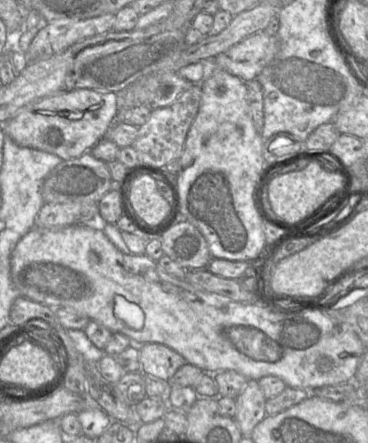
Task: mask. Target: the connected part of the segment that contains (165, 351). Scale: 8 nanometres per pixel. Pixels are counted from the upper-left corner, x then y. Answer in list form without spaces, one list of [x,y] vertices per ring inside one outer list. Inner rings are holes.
[[[145,343],[139,347],[141,371],[157,379],[169,381],[186,360],[179,353],[160,343]]]

